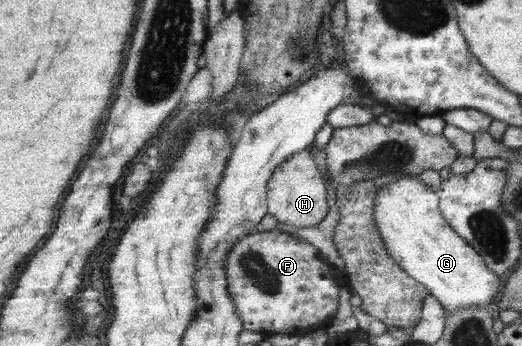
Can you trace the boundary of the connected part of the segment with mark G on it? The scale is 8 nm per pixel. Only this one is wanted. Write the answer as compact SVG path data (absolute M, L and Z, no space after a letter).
M404 177L401 179L397 179L394 182L388 183L384 187L380 187L377 197L375 198L375 219L376 219L376 222L378 222L379 231L380 231L380 234L382 234L383 241L386 242L387 250L390 251L392 258L394 258L395 261L399 263L400 266L402 266L403 269L407 271L408 274L411 274L412 278L415 278L418 282L421 282L422 284L424 284L424 286L427 286L431 290L431 294L434 295L445 306L448 312L456 309L466 309L468 307L473 307L474 305L479 307L486 307L488 306L488 304L490 304L490 302L494 302L494 300L496 300L496 296L500 296L500 295L503 296L503 290L505 289L505 285L504 285L504 288L502 289L502 284L500 284L500 276L498 274L495 274L494 270L490 270L488 268L487 263L484 262L484 259L482 258L482 256L480 256L479 251L476 250L475 247L472 246L471 243L468 242L467 239L463 237L463 235L458 234L452 228L452 225L447 221L447 218L444 218L443 211L440 210L440 205L441 205L440 201L441 201L440 193L438 191L430 190L430 188L428 188L428 186L426 186L426 184L424 184L424 182L422 182L422 180L420 180L420 178L417 178L417 177L414 177L414 178Z

